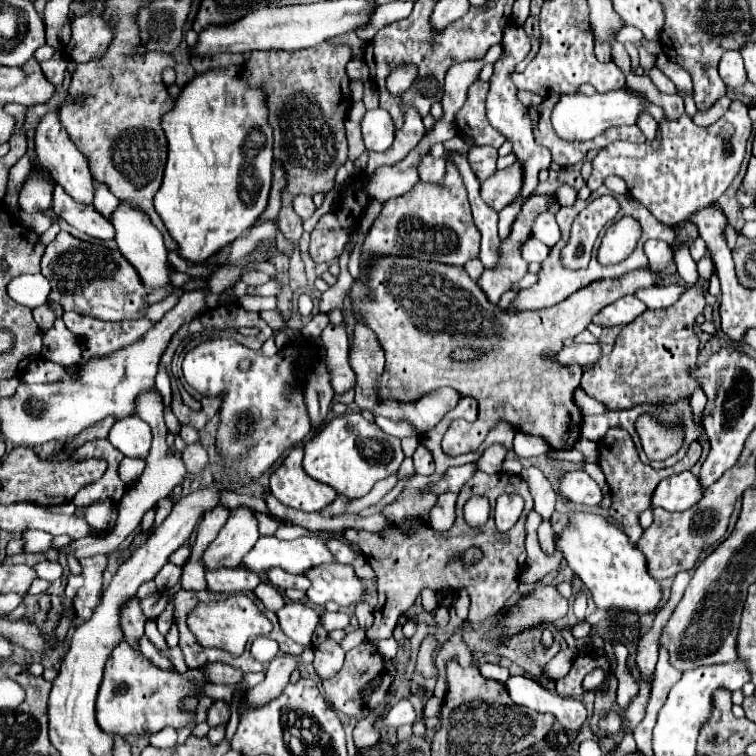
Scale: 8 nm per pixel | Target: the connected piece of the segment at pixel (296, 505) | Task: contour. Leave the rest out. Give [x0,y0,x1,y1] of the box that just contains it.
[270,447,336,513]

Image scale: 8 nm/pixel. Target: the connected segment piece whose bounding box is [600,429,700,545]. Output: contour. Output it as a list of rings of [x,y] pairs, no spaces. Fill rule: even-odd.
[[[610,429],[608,435],[600,441],[600,467],[602,467],[604,475],[606,475],[606,483],[610,485],[610,495],[612,495],[610,515],[624,527],[624,533],[630,537],[632,545],[636,545],[640,541],[642,533],[644,533],[644,529],[638,523],[638,517],[640,517],[640,513],[644,509],[650,507],[650,497],[652,497],[656,485],[668,475],[674,475],[674,473],[690,469],[700,457],[700,449],[694,449],[694,447],[698,447],[698,445],[694,443],[692,449],[688,449],[688,457],[684,457],[674,467],[668,467],[664,473],[660,473],[656,469],[648,469],[648,465],[644,465],[638,459],[638,451],[634,447],[634,441],[630,439],[630,435],[626,431]]]

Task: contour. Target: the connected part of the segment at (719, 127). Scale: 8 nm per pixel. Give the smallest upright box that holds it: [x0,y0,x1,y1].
[586,99,752,225]

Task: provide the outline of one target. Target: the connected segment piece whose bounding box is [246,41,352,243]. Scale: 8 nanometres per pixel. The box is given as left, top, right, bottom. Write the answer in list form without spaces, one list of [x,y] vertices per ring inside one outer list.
[[[328,41],[298,51],[280,51],[270,49],[268,53],[252,53],[246,61],[246,79],[250,85],[264,85],[268,91],[268,109],[270,109],[270,123],[274,127],[274,159],[282,161],[288,173],[288,187],[282,193],[282,209],[278,215],[278,225],[286,241],[296,243],[302,235],[302,219],[292,209],[292,197],[296,195],[314,195],[314,193],[328,193],[334,187],[336,171],[348,159],[348,145],[346,145],[346,131],[344,119],[350,109],[350,89],[346,77],[346,63],[350,61],[352,51],[348,45],[332,45]]]

